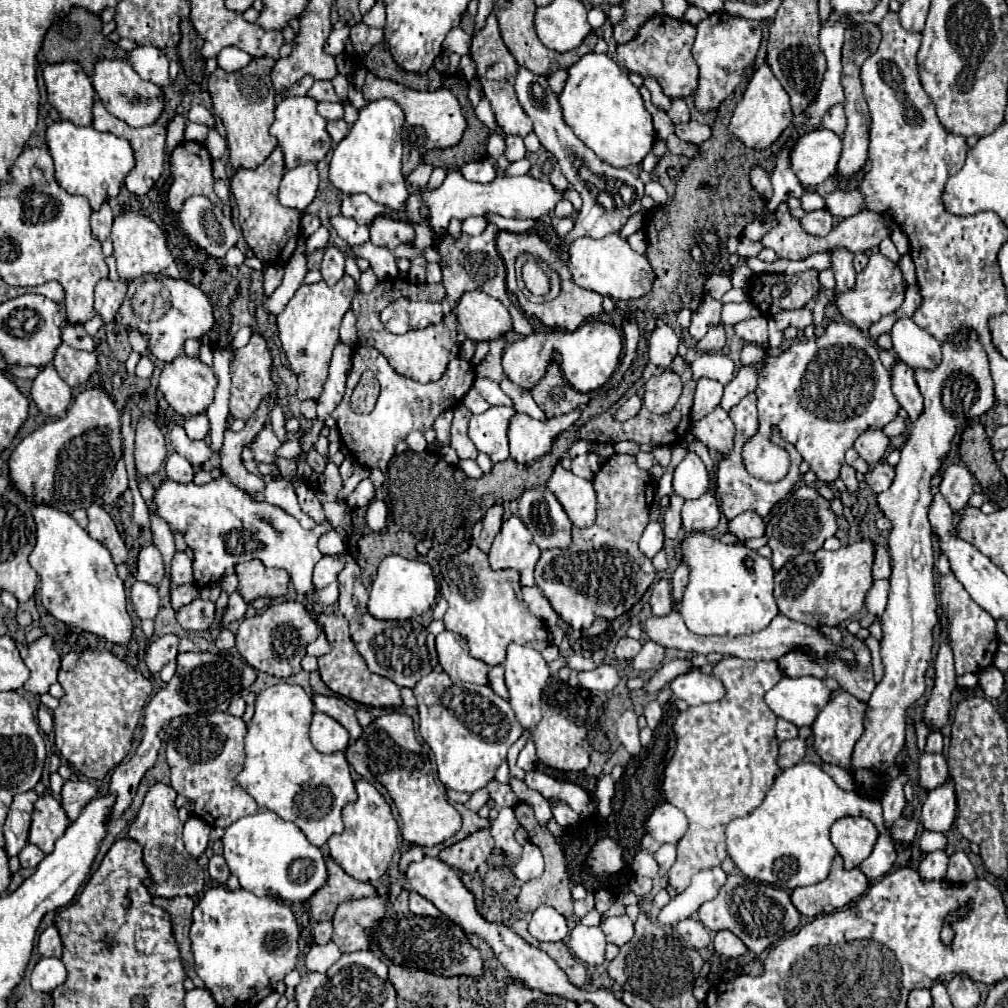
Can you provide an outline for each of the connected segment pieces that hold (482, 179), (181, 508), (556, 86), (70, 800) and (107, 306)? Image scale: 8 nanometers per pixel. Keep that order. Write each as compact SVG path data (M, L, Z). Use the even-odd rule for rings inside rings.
M479 160L479 162L465 164L459 172L469 182L479 182L479 184L487 184L487 182L491 182L495 178L495 168L493 168L493 164L489 160Z
M227 476L211 480L205 486L195 486L193 482L177 484L167 480L155 492L155 504L157 514L171 526L171 530L179 530L185 536L187 546L193 550L193 576L195 584L199 586L217 584L225 576L233 574L237 564L257 558L269 568L287 570L295 590L299 594L307 594L313 590L313 566L323 558L317 542L323 534L335 530L329 520L319 522L313 530L305 530L293 516L277 506L253 502L249 494L233 486ZM261 518L271 518L271 524L261 522Z
M557 70L553 76L549 76L549 88L559 94L563 90L567 78L569 78L569 72L567 70Z
M67 780L65 786L63 786L63 810L67 812L69 820L77 820L77 812L81 812L81 804L85 804L85 800L91 800L93 796L97 796L97 788L89 782L83 782L83 780Z
M109 278L101 280L95 288L95 314L99 314L105 324L113 322L125 300L125 294L127 294L125 280L119 282L111 282Z

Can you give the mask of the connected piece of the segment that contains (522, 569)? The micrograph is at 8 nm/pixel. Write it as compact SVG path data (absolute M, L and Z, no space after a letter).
M511 516L505 520L499 536L495 538L491 550L489 550L489 562L493 570L505 570L513 568L521 574L521 586L533 586L533 572L535 564L541 556L539 546L535 544L531 532L525 528L525 524Z

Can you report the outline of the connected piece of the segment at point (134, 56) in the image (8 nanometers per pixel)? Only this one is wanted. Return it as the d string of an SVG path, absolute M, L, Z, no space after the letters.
M137 46L135 50L129 52L129 60L131 60L131 66L135 68L135 72L143 80L153 82L161 88L173 86L173 80L169 78L169 72L167 72L169 60L165 58L165 54L159 48Z

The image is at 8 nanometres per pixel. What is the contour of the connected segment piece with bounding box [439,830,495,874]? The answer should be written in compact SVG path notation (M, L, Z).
M479 830L471 834L469 838L441 850L439 858L449 864L451 868L457 868L459 872L473 874L481 864L487 862L491 850L493 850L493 838L489 830Z

